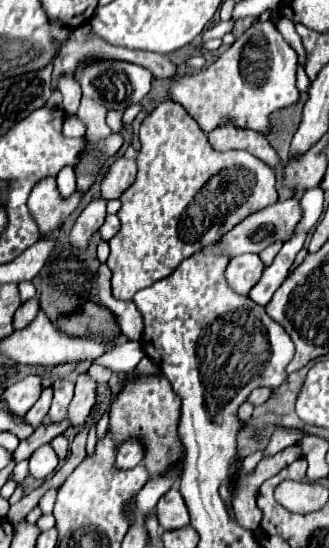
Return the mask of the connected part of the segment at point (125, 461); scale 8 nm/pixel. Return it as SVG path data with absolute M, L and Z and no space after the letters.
M127 439L121 443L119 453L117 453L117 467L119 469L131 469L139 465L145 457L145 449L141 439Z

